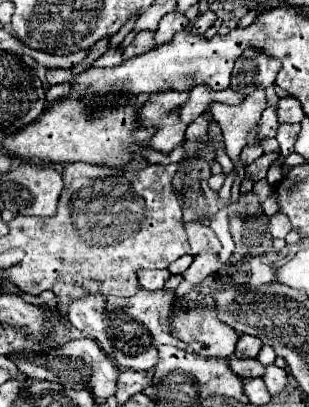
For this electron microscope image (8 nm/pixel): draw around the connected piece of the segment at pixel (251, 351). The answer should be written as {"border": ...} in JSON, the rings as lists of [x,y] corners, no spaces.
{"border":[[[240,334],[238,344],[236,344],[236,356],[238,358],[256,358],[260,346],[262,346],[260,338],[248,336],[248,334]]]}

